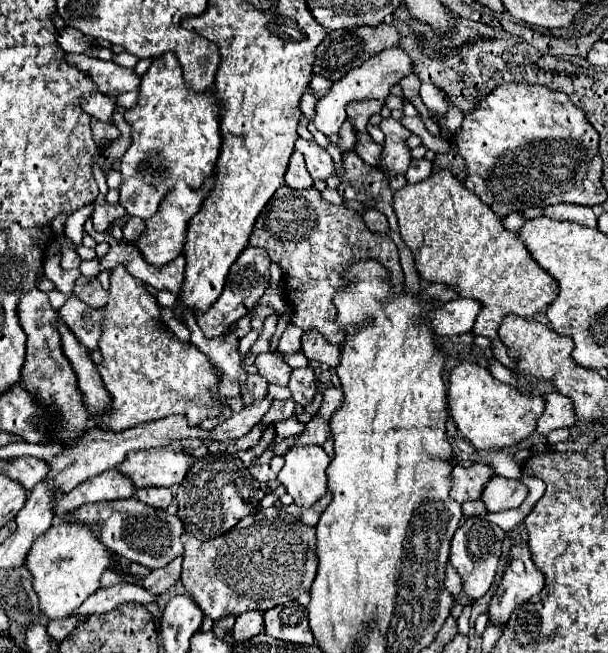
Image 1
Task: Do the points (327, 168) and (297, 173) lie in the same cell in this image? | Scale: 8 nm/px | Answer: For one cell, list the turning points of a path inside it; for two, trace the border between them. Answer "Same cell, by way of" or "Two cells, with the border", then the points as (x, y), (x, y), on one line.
Two cells, with the border (294, 150), (300, 151), (304, 155), (309, 175), (314, 180)

